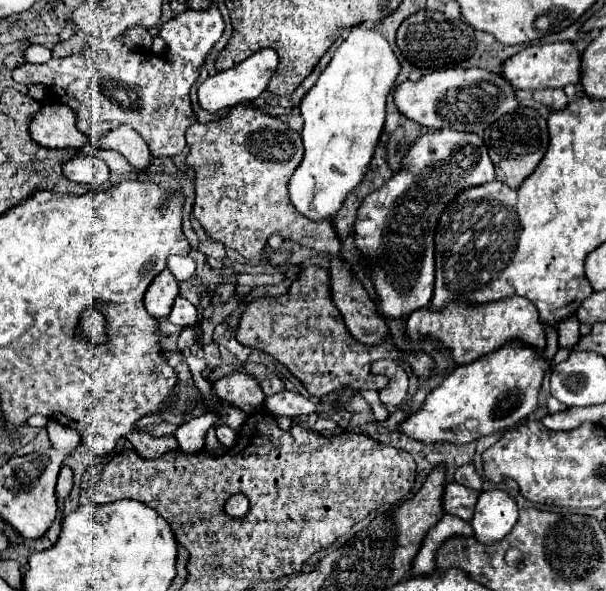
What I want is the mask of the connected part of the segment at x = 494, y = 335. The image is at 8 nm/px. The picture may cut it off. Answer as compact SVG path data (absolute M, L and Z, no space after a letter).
M507 297L479 307L471 307L467 303L451 303L445 311L421 309L407 317L405 335L409 339L433 337L441 341L451 351L451 359L457 365L473 363L475 359L491 351L497 351L501 345L509 341L523 341L525 345L535 347L539 353L545 349L545 329L539 323L535 305L523 297Z

